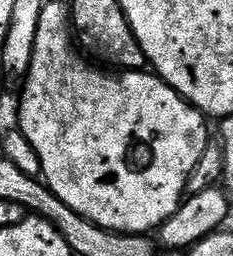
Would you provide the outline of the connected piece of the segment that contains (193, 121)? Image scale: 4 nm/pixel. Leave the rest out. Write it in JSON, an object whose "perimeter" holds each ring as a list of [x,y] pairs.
{"perimeter":[[[45,19],[38,23],[38,36],[34,38],[34,59],[30,63],[30,71],[23,82],[20,94],[19,132],[24,133],[33,155],[36,156],[37,163],[40,164],[41,171],[44,172],[43,184],[47,185],[49,191],[59,201],[66,203],[66,207],[70,207],[79,217],[85,217],[87,221],[92,221],[103,229],[109,229],[111,233],[151,234],[159,230],[161,225],[165,225],[180,210],[182,198],[188,188],[188,176],[192,174],[194,167],[198,167],[206,147],[210,144],[207,125],[209,122],[205,114],[188,104],[183,97],[179,97],[161,77],[156,76],[155,72],[120,71],[115,74],[117,77],[111,77],[108,73],[99,73],[98,70],[91,69],[86,62],[80,61],[79,56],[81,57],[81,54],[74,48],[74,37],[67,20]]]}

